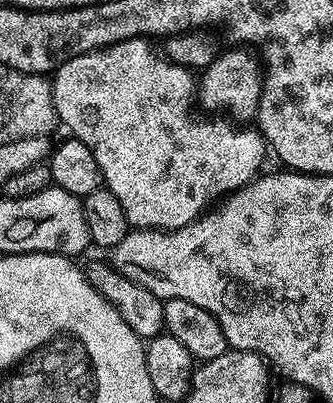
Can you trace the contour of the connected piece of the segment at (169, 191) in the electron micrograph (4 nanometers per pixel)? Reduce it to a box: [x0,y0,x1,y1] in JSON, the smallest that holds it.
[50,37,269,229]

